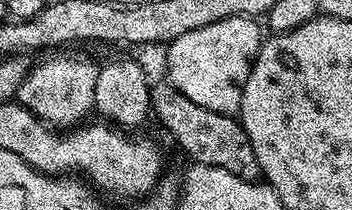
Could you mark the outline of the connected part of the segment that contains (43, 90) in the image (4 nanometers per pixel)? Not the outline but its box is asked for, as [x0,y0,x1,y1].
[16,59,98,129]

